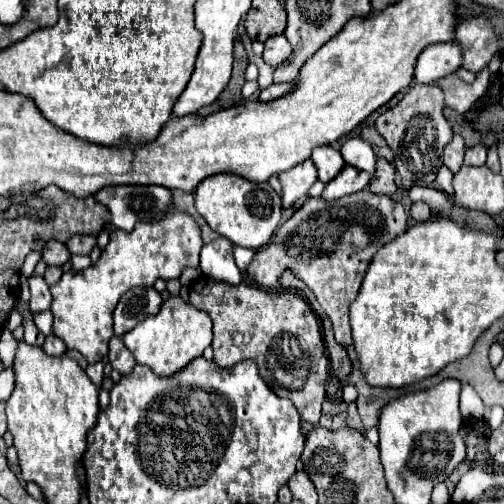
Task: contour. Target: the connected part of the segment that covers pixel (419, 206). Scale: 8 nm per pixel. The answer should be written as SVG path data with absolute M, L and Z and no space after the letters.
M416 202L416 204L412 204L412 208L410 208L410 216L412 216L416 222L426 222L426 220L432 218L432 212L430 212L428 204Z

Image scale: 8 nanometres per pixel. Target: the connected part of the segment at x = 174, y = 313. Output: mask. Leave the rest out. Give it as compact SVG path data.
M170 296L158 314L148 316L148 320L140 322L134 330L122 336L126 348L136 356L138 364L146 364L152 372L160 376L172 376L186 368L194 358L202 356L202 352L212 342L212 320L206 312L196 310L180 296Z

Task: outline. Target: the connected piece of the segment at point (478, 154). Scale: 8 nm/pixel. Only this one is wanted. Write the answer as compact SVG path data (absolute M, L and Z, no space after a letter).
M476 144L472 148L466 148L466 156L464 156L464 164L470 166L482 166L486 164L486 146L484 144Z

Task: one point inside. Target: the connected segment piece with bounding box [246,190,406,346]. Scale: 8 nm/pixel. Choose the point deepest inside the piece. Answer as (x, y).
(328, 245)

